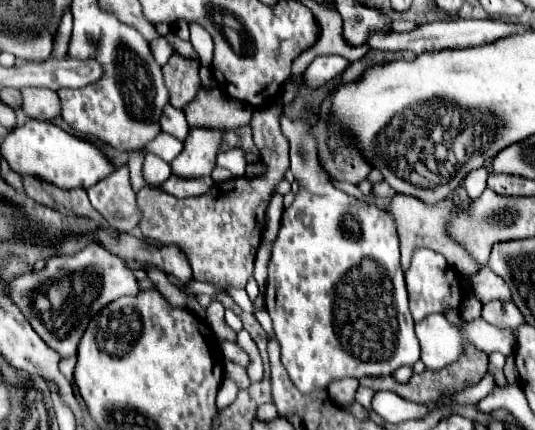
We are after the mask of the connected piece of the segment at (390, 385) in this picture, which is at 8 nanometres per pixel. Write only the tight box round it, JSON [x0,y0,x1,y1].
[360,346,486,404]

